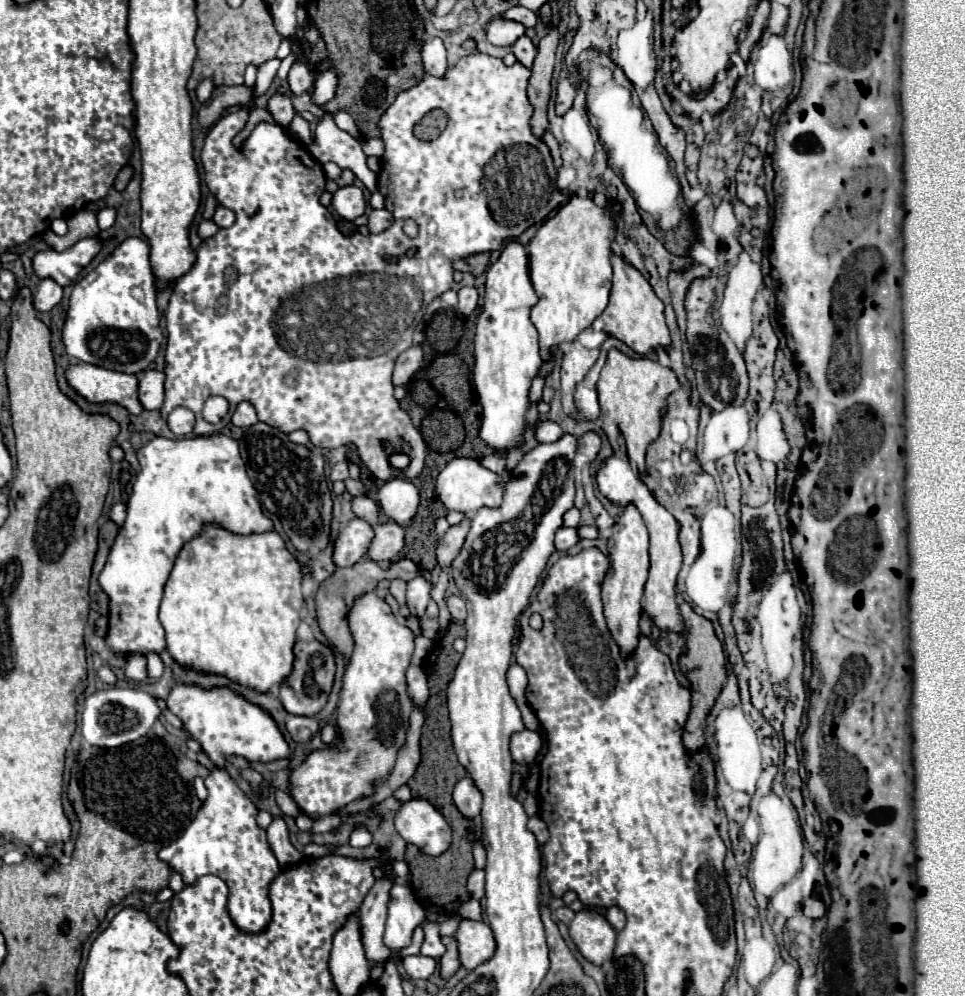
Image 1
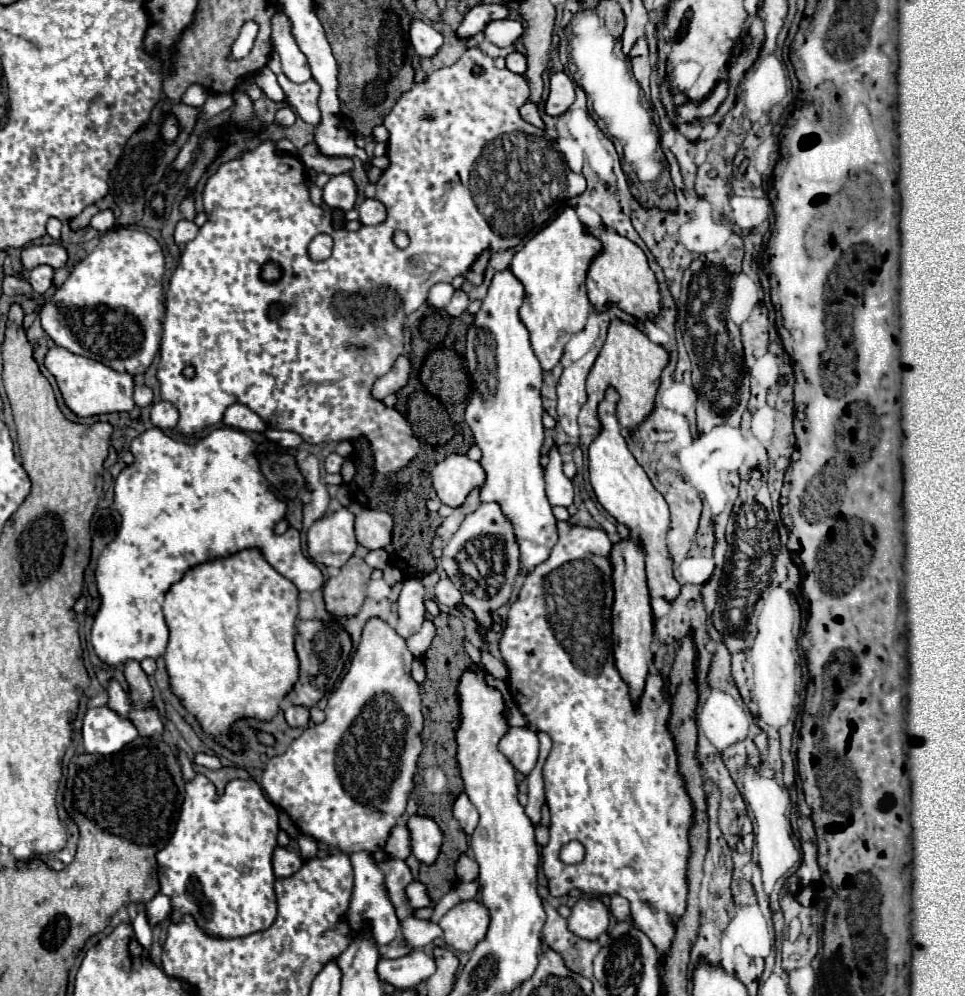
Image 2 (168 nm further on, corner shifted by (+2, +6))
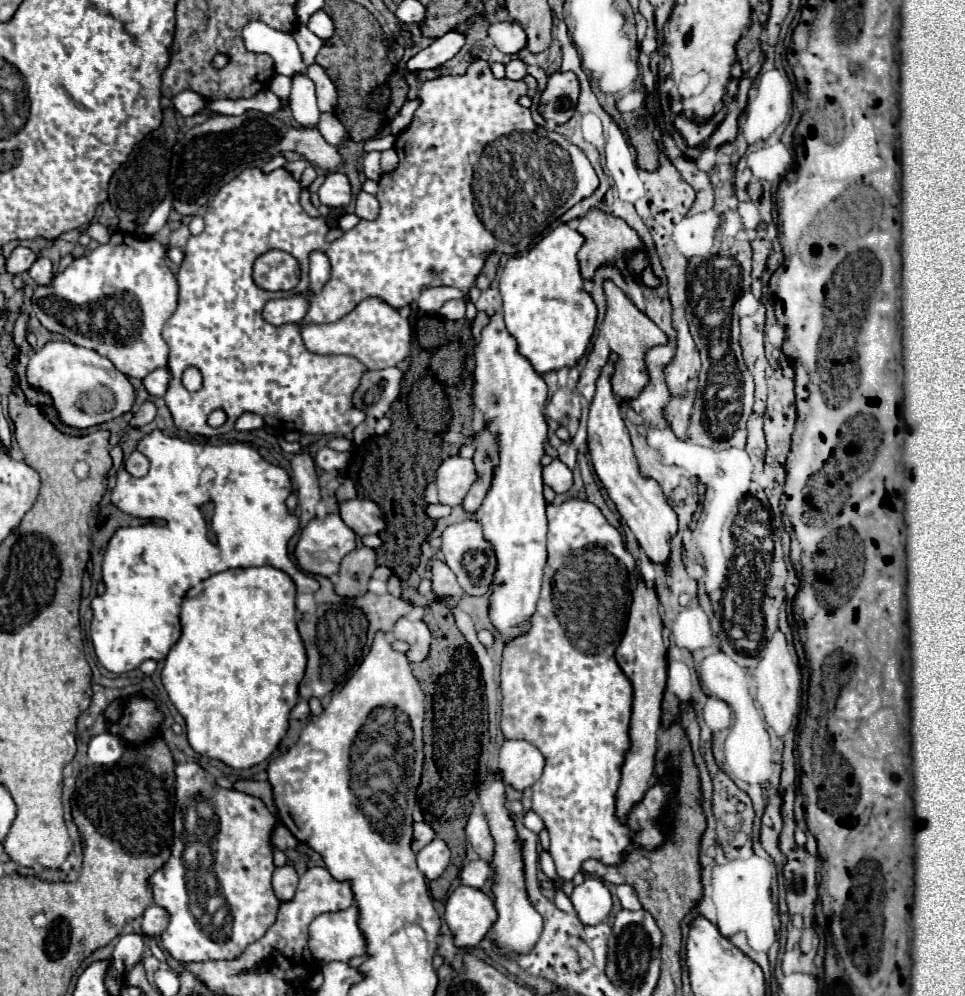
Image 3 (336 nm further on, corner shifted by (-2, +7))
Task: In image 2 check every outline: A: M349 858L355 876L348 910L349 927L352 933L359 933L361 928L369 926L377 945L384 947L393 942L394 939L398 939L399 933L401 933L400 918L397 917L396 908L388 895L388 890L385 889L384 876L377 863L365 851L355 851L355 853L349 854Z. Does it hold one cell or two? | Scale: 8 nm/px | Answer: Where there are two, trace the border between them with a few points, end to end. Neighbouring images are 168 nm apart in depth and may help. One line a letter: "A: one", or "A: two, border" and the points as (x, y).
A: one

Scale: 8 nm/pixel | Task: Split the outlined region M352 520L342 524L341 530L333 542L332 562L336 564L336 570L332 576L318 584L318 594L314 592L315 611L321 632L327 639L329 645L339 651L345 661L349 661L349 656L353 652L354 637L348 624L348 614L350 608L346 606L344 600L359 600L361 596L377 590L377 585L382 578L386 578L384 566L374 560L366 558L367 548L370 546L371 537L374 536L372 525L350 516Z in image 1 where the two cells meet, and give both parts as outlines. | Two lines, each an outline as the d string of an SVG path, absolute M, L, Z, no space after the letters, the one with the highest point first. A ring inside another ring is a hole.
M350 516L352 520L342 524L341 530L333 542L332 562L336 567L346 568L364 560L367 548L370 546L371 537L374 536L372 525Z
M364 558L346 568L336 567L336 570L332 576L324 580L321 584L318 584L318 594L314 592L315 611L317 612L317 621L321 632L327 639L329 645L339 651L345 661L349 661L349 656L353 652L354 637L348 624L348 614L350 608L346 606L344 600L359 600L361 596L369 594L370 592L377 590L377 585L382 578L386 578L386 572L384 566L369 558Z

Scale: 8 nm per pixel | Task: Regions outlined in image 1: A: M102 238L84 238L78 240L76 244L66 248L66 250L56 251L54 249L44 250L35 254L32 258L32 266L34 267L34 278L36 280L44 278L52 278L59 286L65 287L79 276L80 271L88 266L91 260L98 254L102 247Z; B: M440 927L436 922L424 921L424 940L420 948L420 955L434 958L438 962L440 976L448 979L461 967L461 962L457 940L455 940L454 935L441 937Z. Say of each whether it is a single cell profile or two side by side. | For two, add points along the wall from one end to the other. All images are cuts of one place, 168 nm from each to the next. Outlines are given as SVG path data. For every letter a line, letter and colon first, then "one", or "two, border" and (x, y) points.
A: one
B: two, border (441, 937), (440, 941), (445, 948), (445, 952), (438, 961)

